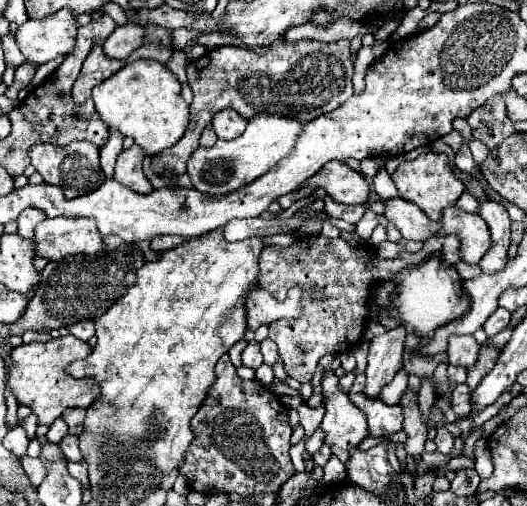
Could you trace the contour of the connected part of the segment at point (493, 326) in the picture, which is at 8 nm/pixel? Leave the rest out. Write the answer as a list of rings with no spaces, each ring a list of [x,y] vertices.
[[[498,308],[486,322],[484,322],[484,332],[486,332],[486,336],[490,338],[490,336],[494,336],[494,334],[498,334],[506,324],[510,322],[510,312],[508,310],[504,310],[504,308]]]

